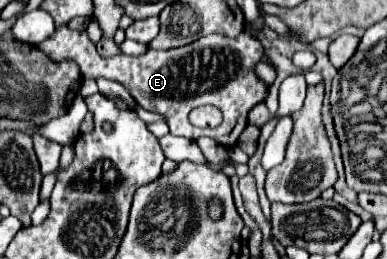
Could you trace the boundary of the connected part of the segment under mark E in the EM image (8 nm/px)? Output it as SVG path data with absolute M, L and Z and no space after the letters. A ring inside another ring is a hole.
M67 25L59 27L49 39L39 43L37 47L45 55L49 55L53 61L73 59L79 65L81 75L85 79L105 77L125 85L139 107L147 111L163 113L167 117L167 125L173 135L181 135L187 139L197 139L201 135L207 135L223 147L233 147L237 143L241 131L247 125L247 113L257 103L261 103L267 95L263 81L259 81L253 73L255 63L261 61L263 45L259 41L253 41L247 35L247 27L235 39L227 39L221 35L207 35L197 39L195 43L189 43L177 49L167 49L167 51L149 49L141 57L115 55L115 57L103 59L97 53L95 43L87 39L85 31L83 33L73 31ZM197 105L215 105L221 109L223 121L219 127L215 127L215 131L201 129L189 123L187 115Z

